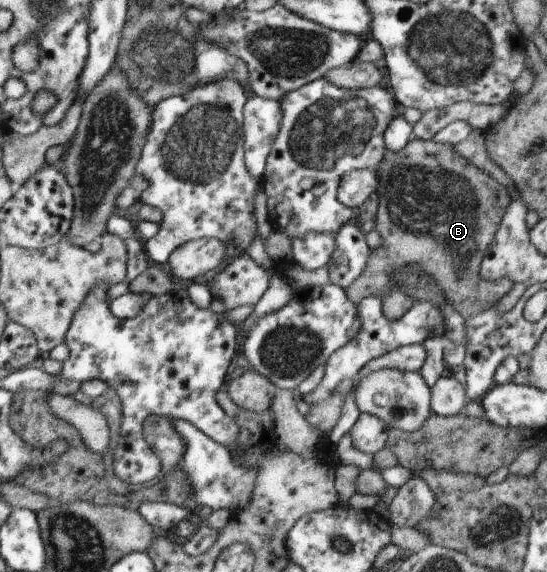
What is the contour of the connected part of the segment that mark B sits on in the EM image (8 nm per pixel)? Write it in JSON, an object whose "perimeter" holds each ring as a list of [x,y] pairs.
{"perimeter":[[[412,137],[398,152],[385,151],[385,158],[374,170],[380,178],[380,186],[376,190],[378,207],[373,230],[379,234],[381,243],[375,249],[369,249],[363,271],[360,271],[356,280],[344,289],[346,296],[355,304],[364,299],[364,296],[370,295],[382,296],[384,300],[386,278],[392,272],[397,272],[402,265],[415,263],[419,268],[406,270],[422,270],[428,279],[430,276],[432,278],[442,276],[438,280],[439,292],[445,295],[460,318],[468,318],[495,306],[496,302],[511,289],[513,282],[509,278],[482,279],[479,275],[479,266],[507,206],[511,203],[506,189],[481,169],[458,156],[449,144],[439,143],[434,139],[422,140]]]}

